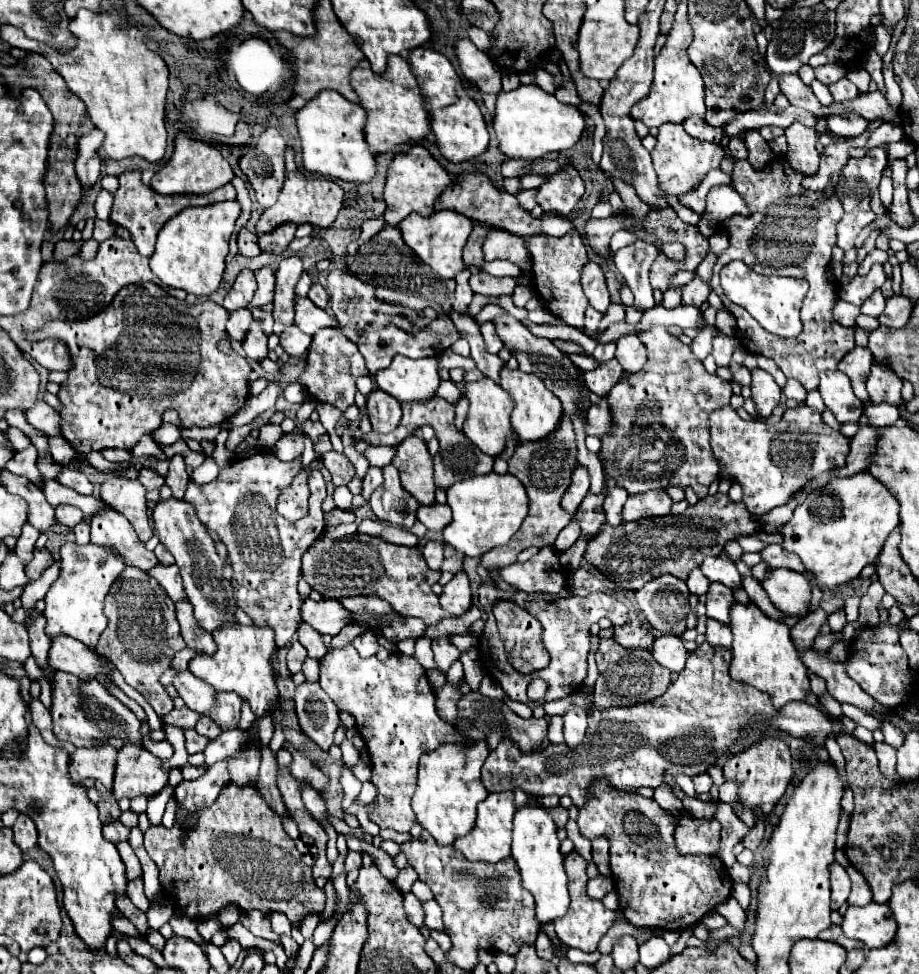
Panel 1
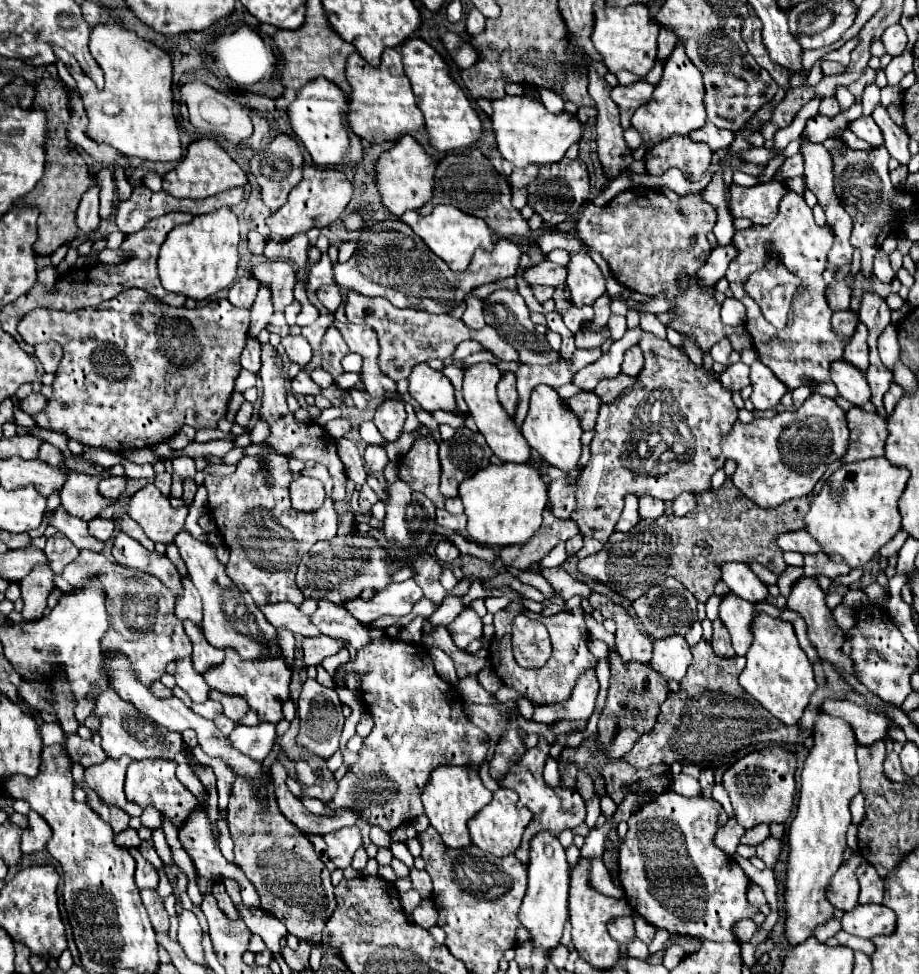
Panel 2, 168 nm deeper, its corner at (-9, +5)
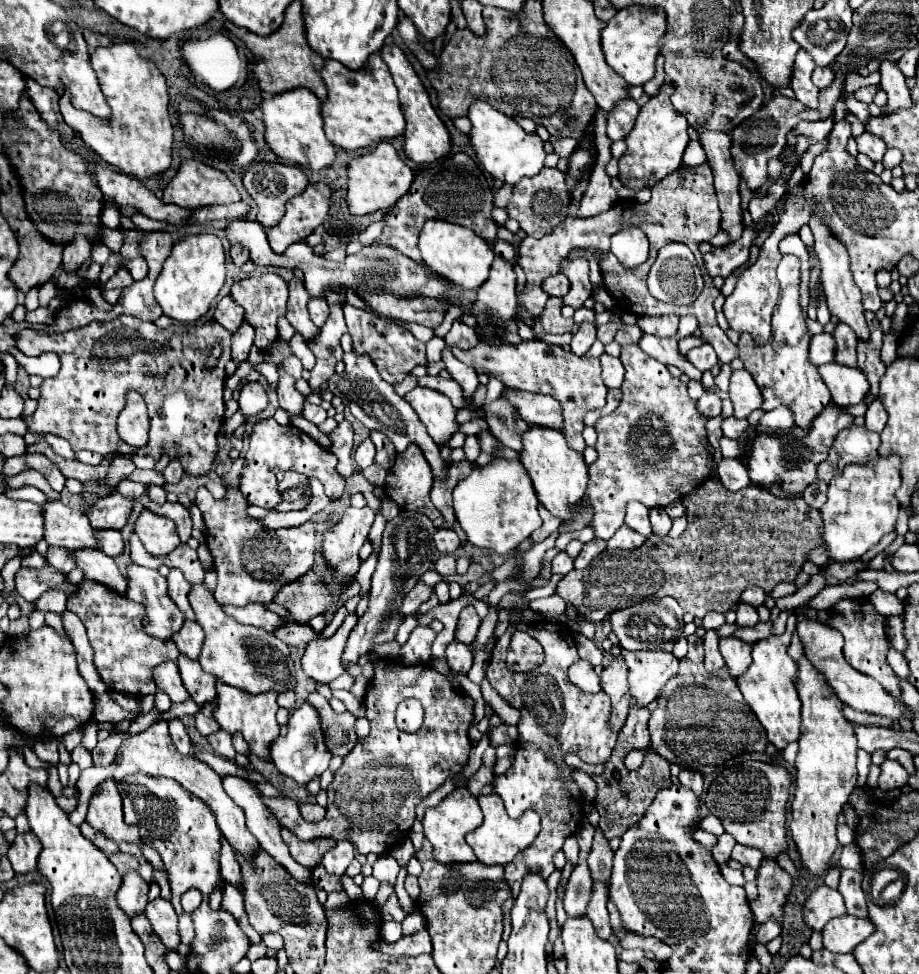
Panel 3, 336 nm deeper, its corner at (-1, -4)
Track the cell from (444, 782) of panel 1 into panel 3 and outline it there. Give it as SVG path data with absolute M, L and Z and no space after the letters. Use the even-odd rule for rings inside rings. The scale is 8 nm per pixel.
M465 788L453 790L449 796L445 796L435 808L429 808L423 818L425 826L425 838L433 844L433 856L441 864L453 864L453 862L475 862L477 856L473 854L471 846L465 842L465 834L473 832L483 824L483 814L477 804L477 798L471 796Z

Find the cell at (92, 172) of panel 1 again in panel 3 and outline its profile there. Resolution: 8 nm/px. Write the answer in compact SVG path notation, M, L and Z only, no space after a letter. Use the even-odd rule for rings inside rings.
M77 236L73 244L69 244L63 252L63 268L75 274L85 262L91 260L91 242L85 236Z

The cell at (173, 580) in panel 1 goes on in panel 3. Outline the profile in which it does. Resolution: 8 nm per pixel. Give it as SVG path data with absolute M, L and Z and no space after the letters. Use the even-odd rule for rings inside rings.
M187 620L181 628L181 632L175 634L173 642L181 654L185 654L191 660L197 660L201 646L203 646L203 628L197 622Z

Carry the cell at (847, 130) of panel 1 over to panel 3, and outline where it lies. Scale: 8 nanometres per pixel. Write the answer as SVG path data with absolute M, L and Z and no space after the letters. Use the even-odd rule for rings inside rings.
M867 132L861 134L855 140L857 140L857 146L859 146L861 154L867 154L873 162L881 162L881 158L883 158L883 154L887 150L887 146L885 146L883 140L879 140L879 138L875 138L875 136L867 134Z

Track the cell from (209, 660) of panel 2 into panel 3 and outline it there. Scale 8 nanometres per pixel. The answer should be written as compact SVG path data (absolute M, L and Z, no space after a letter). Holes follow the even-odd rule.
M179 656L177 666L179 666L185 688L197 706L203 706L205 702L215 700L217 680L213 676L207 676L207 672L203 672L203 668L199 668L197 660L187 660L187 656Z

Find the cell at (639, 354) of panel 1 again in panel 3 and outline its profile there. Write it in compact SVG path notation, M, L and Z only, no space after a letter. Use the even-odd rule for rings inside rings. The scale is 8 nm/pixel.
M603 352L601 358L599 358L599 362L601 362L601 378L603 378L603 384L607 388L621 388L623 376L625 376L625 368L623 368L621 360Z

